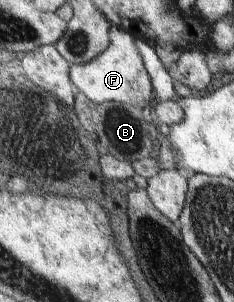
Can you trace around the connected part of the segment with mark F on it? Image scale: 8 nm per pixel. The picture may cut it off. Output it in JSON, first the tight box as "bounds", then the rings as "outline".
{"bounds":[70,26,152,107],"outline":[[[111,26],[111,44],[98,58],[83,65],[71,65],[70,78],[76,91],[83,92],[96,104],[118,102],[135,107],[145,107],[152,100],[152,80],[142,62],[134,41],[138,40],[128,30]]]}

